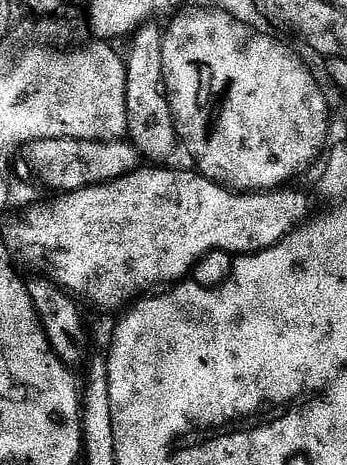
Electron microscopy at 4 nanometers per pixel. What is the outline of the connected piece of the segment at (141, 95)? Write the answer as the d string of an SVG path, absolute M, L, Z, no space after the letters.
M143 30L134 37L131 53L126 53L127 66L127 136L134 151L148 156L148 161L163 162L167 152L177 148L175 118L167 97L167 83L163 81L163 45L151 33Z

